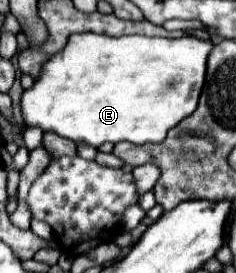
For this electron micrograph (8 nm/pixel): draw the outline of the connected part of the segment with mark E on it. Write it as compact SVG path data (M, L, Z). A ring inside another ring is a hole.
M78 33L70 35L68 45L44 63L40 79L34 87L22 95L22 117L26 125L40 127L42 131L54 131L60 137L72 141L86 141L100 147L106 141L130 141L130 143L156 143L164 141L166 133L176 127L184 117L190 117L198 105L206 81L206 61L214 43L208 39L180 37L162 39L146 35L96 35Z

